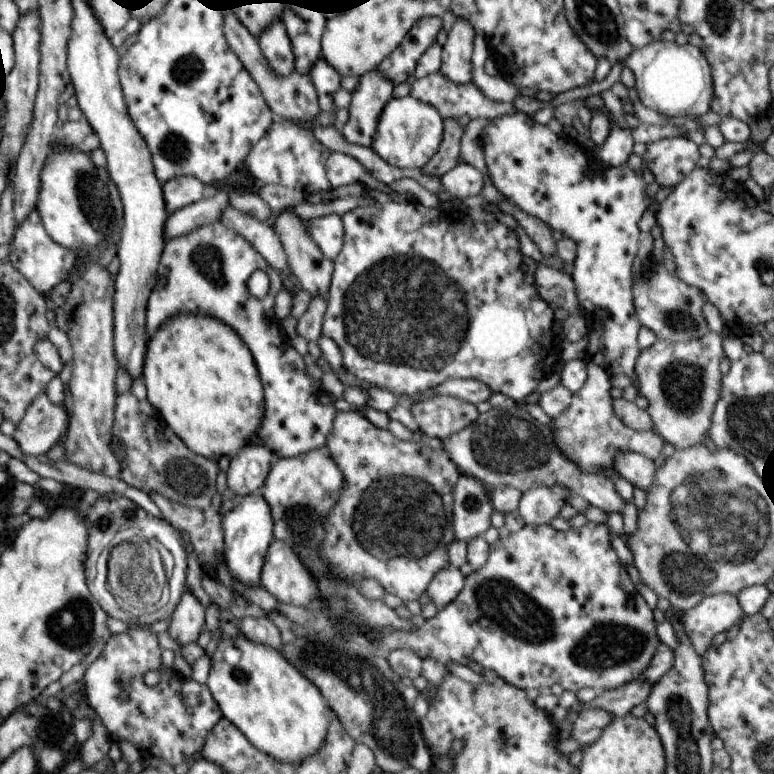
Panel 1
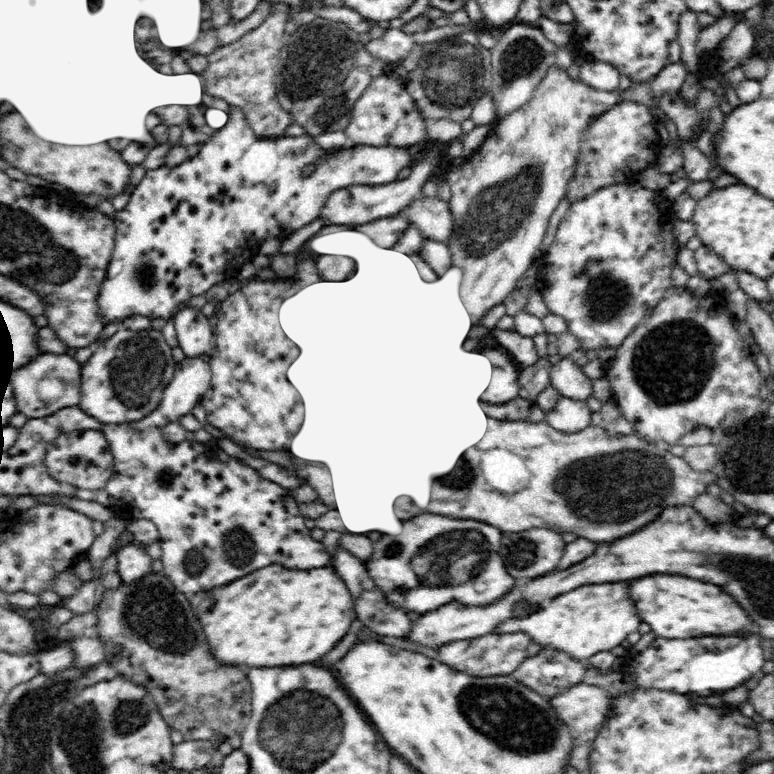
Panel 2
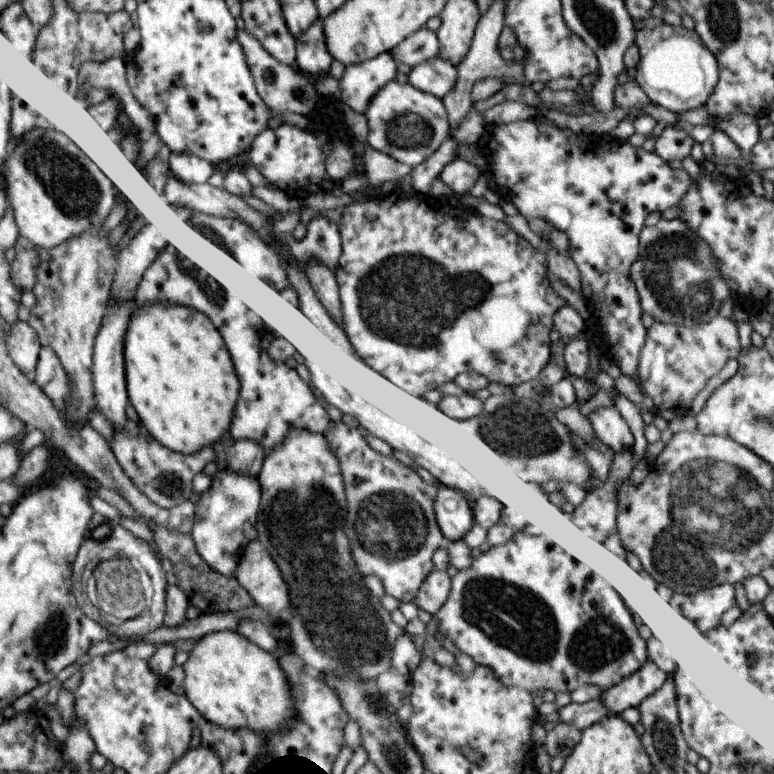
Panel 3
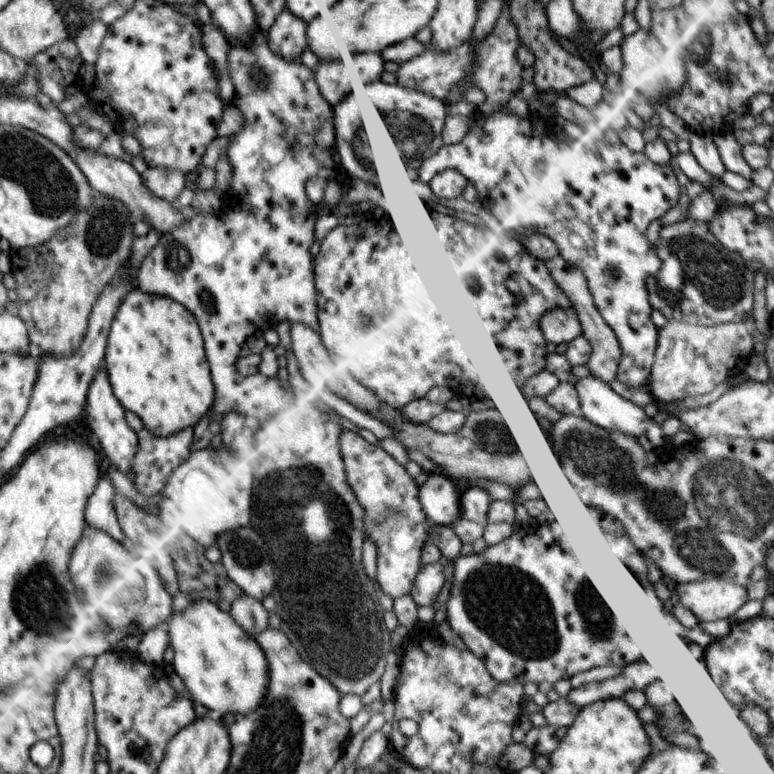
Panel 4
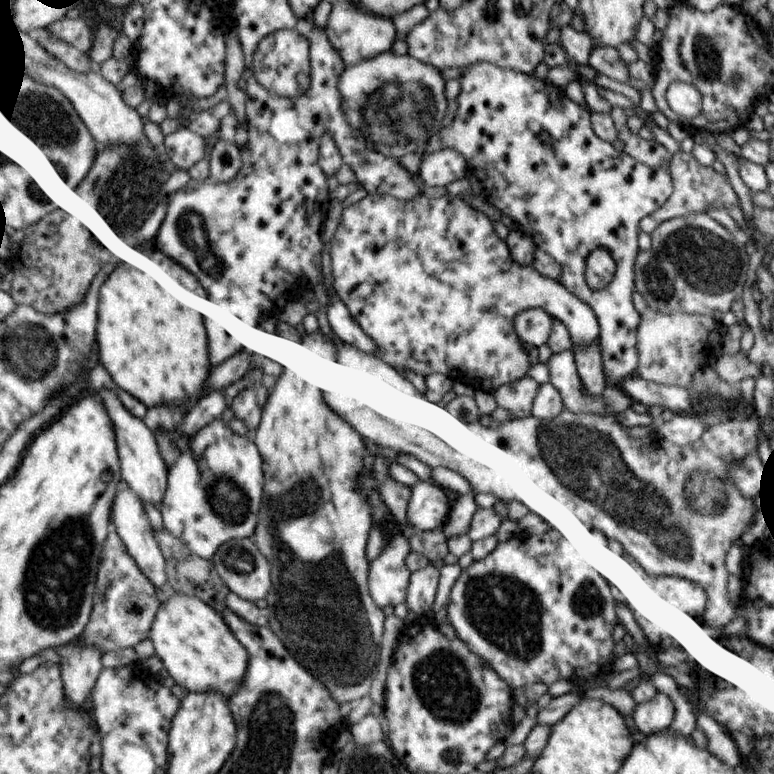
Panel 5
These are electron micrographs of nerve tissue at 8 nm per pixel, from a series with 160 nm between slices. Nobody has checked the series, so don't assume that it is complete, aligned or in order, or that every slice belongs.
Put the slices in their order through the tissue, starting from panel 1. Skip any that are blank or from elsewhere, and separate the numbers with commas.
1, 3, 4, 5, 2

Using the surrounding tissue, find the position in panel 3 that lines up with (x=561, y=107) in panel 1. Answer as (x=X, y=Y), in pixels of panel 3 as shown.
(x=567, y=100)

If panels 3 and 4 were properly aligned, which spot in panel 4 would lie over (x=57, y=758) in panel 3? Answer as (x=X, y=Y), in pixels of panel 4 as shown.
(x=60, y=750)

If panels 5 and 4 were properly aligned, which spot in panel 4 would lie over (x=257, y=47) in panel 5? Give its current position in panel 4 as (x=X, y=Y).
(x=229, y=67)

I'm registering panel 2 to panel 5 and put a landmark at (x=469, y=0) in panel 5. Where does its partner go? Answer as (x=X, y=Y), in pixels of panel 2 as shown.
(x=54, y=283)

